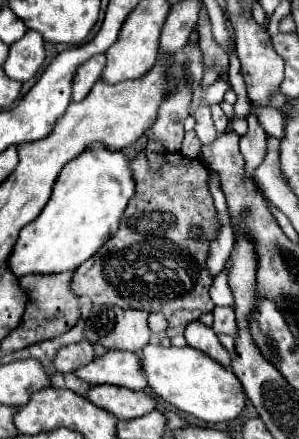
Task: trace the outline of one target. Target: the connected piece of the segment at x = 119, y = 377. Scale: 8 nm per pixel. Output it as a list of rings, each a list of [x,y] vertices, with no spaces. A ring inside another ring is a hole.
[[[108,351],[92,363],[74,371],[76,377],[92,385],[118,385],[132,391],[146,389],[146,379],[140,369],[140,357],[128,351]]]

